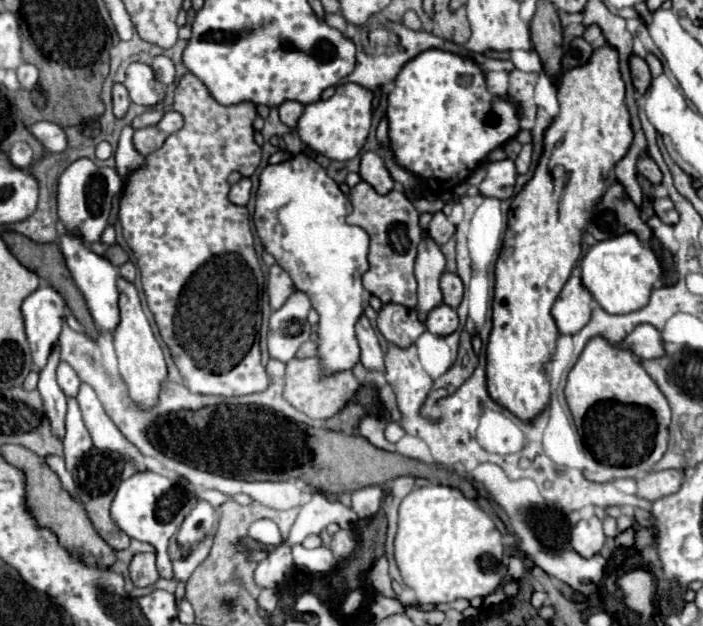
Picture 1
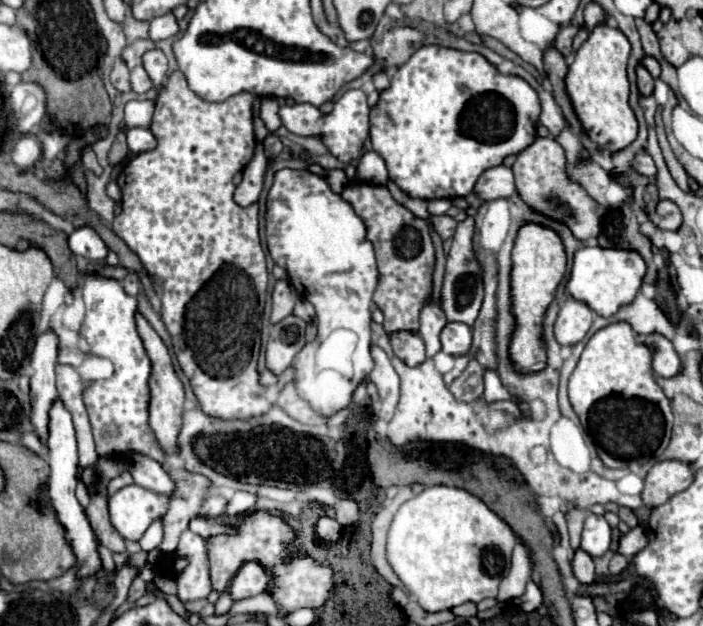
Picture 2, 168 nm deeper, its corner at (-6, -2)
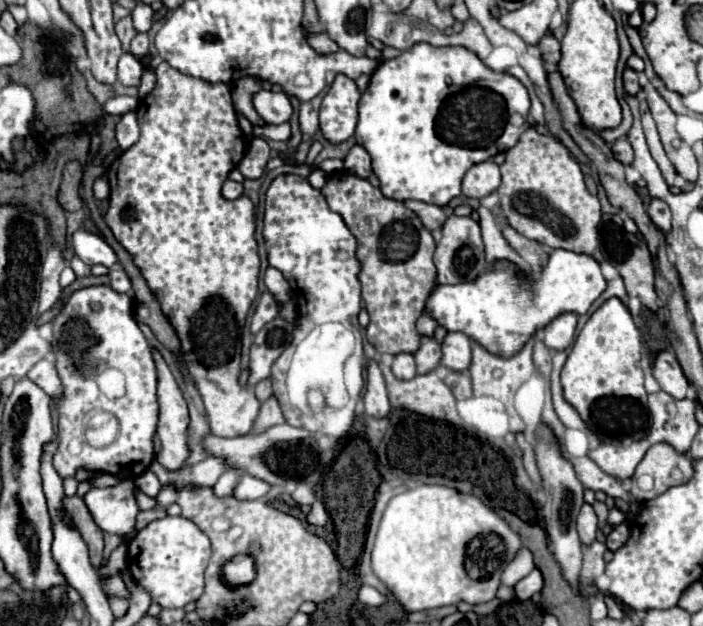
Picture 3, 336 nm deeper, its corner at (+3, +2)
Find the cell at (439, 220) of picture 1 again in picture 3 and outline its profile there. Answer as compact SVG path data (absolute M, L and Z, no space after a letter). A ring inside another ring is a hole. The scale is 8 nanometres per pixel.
M406 200L404 206L408 206L412 212L416 212L418 218L424 222L424 226L428 230L442 228L442 224L446 220L446 214L444 214L444 210L440 206L432 206L432 204L418 202L418 200Z

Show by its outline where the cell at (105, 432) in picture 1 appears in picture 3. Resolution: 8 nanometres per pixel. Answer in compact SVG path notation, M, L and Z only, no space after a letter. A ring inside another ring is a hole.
M146 470L142 476L138 476L136 480L134 480L134 484L142 490L142 492L146 492L148 496L156 496L158 492L160 492L160 480L156 478L156 474L152 472L152 470Z

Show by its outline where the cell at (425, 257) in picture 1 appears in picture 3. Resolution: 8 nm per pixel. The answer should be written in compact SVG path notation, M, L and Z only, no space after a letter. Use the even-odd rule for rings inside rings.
M422 338L420 350L414 354L414 358L416 358L418 374L434 372L440 366L440 360L442 360L440 344L434 338Z

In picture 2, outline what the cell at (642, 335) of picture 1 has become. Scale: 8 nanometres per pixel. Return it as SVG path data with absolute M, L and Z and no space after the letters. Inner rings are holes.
M649 334L649 336L645 336L645 346L649 346L653 352L653 370L659 376L671 378L679 372L681 360L679 360L679 354L675 352L671 340L667 340L663 334Z

